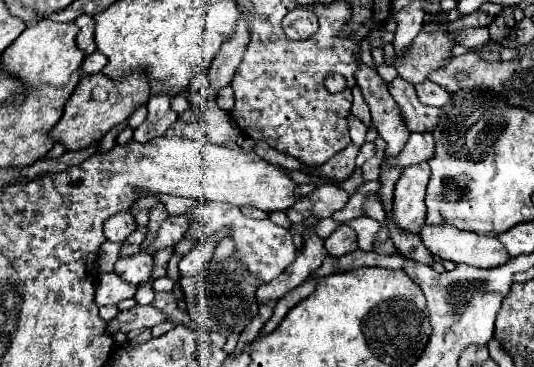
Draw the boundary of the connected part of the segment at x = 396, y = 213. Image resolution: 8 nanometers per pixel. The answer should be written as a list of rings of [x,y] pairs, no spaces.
[[[427,162],[407,166],[397,180],[395,198],[393,198],[393,220],[397,228],[405,232],[417,234],[427,218],[425,208],[425,188],[431,176],[431,168]]]

